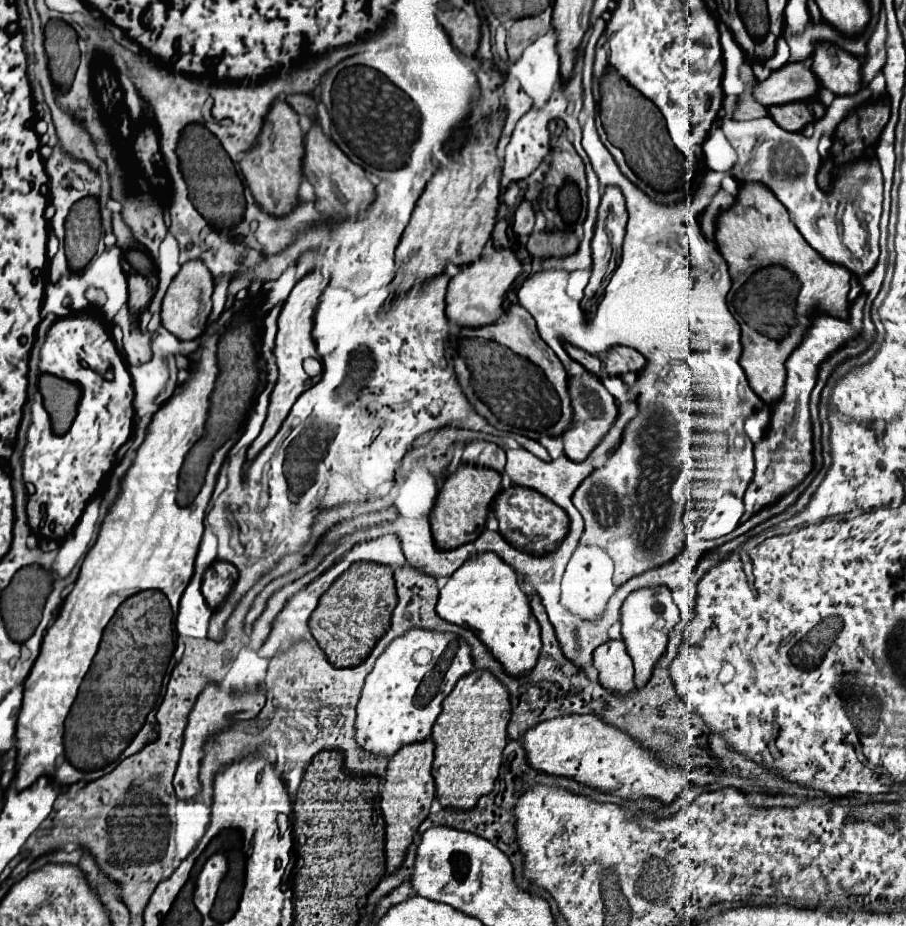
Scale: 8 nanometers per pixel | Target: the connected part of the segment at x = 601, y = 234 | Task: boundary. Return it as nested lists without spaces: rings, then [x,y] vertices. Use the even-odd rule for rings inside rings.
[[[605,187],[601,195],[599,215],[595,223],[593,233],[593,273],[589,279],[589,285],[585,287],[585,297],[581,305],[589,305],[599,295],[599,287],[607,269],[609,259],[621,251],[621,241],[625,235],[627,225],[627,209],[625,209],[625,197],[619,187]]]

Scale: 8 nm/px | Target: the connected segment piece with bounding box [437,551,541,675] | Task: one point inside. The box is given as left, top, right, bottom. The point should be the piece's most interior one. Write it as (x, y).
(483, 595)

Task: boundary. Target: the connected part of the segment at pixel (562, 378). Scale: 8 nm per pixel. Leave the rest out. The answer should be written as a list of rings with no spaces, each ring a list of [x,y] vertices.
[[[511,303],[503,311],[501,319],[493,325],[459,327],[459,333],[449,335],[447,339],[445,357],[449,359],[453,371],[457,373],[459,387],[469,399],[471,407],[481,417],[485,417],[495,429],[521,433],[529,439],[539,439],[539,437],[559,437],[569,425],[571,403],[567,393],[567,371],[563,369],[553,349],[539,339],[535,319],[519,303]]]

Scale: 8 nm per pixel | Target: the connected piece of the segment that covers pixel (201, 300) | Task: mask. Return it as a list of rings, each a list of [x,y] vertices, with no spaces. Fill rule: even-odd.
[[[191,259],[183,263],[179,273],[173,277],[167,295],[163,299],[161,321],[165,329],[171,331],[181,341],[197,339],[203,333],[205,321],[211,313],[211,295],[213,295],[213,275],[209,275],[207,265],[201,263],[201,259]]]

